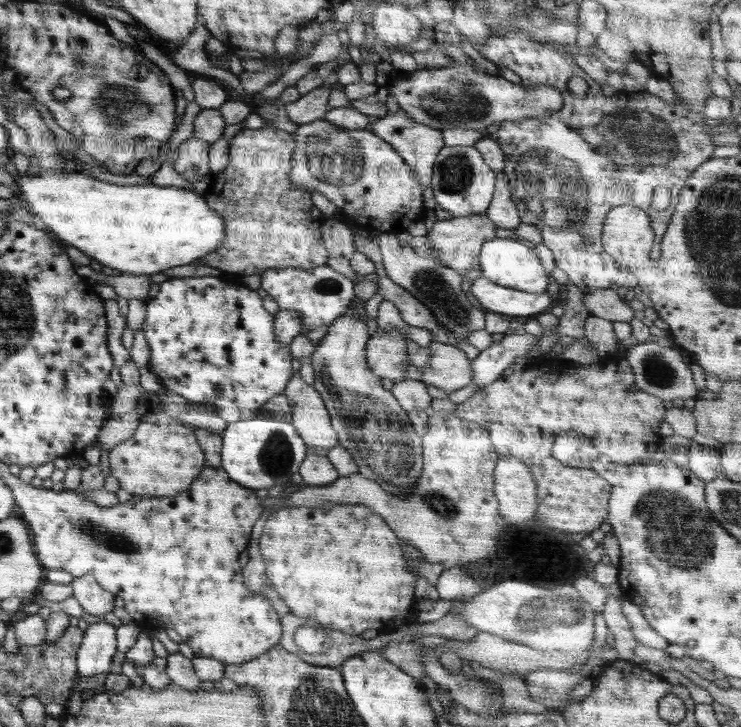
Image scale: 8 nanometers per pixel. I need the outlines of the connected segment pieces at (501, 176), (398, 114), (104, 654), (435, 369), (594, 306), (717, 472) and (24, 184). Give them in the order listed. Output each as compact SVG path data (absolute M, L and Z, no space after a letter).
M503 170L498 171L495 175L495 191L485 213L497 227L515 229L521 223L521 220L511 197L508 186L509 180Z
M398 110L395 113L387 114L385 117L379 118L374 123L370 122L369 130L378 135L382 140L392 145L392 148L405 160L405 163L411 168L413 176L417 181L426 188L431 184L433 177L433 164L437 154L445 145L443 134L425 124L420 124L412 117L408 116L404 110Z
M99 617L96 624L90 624L83 632L83 639L76 654L78 677L109 672L116 651L116 629L103 617Z
M432 341L429 363L420 370L422 382L443 389L448 394L471 384L473 370L471 360L454 345Z
M612 289L594 290L584 296L584 307L589 315L614 322L630 323L634 318L634 310L628 300L622 300Z
M693 441L685 451L688 456L686 466L705 483L722 476L719 450Z
M78 171L12 172L27 208L60 242L86 254L95 268L131 275L162 273L217 251L226 237L221 213L210 209L205 196L194 190L149 183L118 186Z

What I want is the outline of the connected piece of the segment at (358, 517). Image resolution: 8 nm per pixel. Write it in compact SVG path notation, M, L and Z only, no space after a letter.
M363 504L331 506L330 510L306 506L288 506L282 510L278 507L268 511L262 519L260 554L266 564L266 578L278 592L278 601L285 602L290 613L304 621L316 618L326 630L341 630L351 635L362 635L371 628L381 633L397 630L410 620L417 607L414 595L417 576L407 569L399 538L381 515Z

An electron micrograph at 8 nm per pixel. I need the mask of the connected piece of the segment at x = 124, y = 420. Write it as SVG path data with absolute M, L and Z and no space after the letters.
M132 410L128 414L120 414L117 419L109 417L103 425L103 429L98 433L97 446L100 450L110 452L116 444L128 440L134 434L140 420L141 416L137 414L136 410Z

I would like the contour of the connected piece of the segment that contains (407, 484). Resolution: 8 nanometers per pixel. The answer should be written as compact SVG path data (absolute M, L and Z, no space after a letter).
M356 297L346 314L328 325L328 333L322 339L312 356L307 360L314 369L314 382L311 384L322 397L329 413L332 428L336 431L339 445L343 446L355 460L357 472L364 478L376 481L393 497L405 497L416 486L416 480L423 468L423 446L420 436L414 434L406 412L399 406L396 397L382 387L381 378L376 376L367 365L366 343L369 335L365 322L356 316Z

